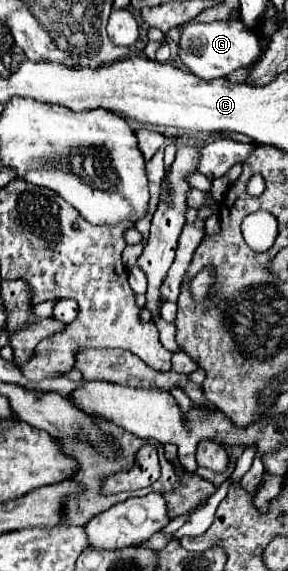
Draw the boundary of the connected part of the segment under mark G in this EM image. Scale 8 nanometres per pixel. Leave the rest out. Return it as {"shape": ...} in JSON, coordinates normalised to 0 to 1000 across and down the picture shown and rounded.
{"shape":[[[833,33],[799,37],[736,37],[736,40],[660,40],[639,44],[625,54],[625,75],[618,75],[618,100],[632,114],[674,128],[681,135],[701,135],[715,142],[785,135],[792,128],[819,124],[826,117],[882,114],[903,100],[903,72],[896,61],[854,47]]]}

